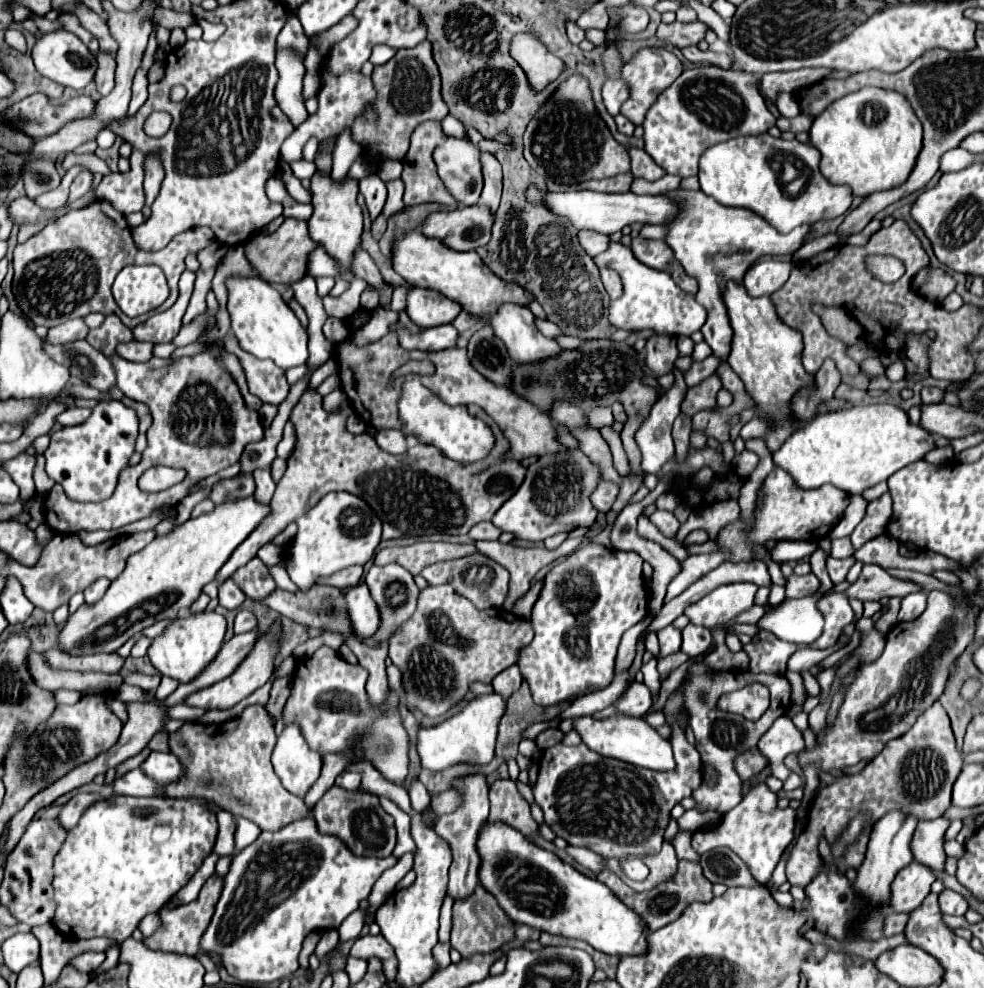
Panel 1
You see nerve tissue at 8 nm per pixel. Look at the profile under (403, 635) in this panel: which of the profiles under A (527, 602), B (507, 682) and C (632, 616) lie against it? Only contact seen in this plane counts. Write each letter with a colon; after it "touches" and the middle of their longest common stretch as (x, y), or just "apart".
A: touches (518, 616)
B: touches (501, 671)
C: touches (528, 644)

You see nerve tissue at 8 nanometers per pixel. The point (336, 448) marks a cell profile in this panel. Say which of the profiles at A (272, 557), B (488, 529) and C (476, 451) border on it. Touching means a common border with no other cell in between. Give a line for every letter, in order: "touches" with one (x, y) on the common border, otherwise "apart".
A: touches (261, 547)
B: touches (477, 523)
C: touches (457, 459)

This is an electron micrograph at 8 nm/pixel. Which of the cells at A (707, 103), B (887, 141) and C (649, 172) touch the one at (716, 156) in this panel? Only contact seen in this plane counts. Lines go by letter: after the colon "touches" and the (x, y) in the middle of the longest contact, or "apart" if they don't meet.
A: touches (724, 141)
B: touches (824, 177)
C: apart

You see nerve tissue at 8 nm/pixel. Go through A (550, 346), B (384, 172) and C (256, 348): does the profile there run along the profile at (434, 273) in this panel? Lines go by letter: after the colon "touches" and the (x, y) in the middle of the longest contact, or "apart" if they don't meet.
A: touches (503, 303)
B: apart
C: apart

